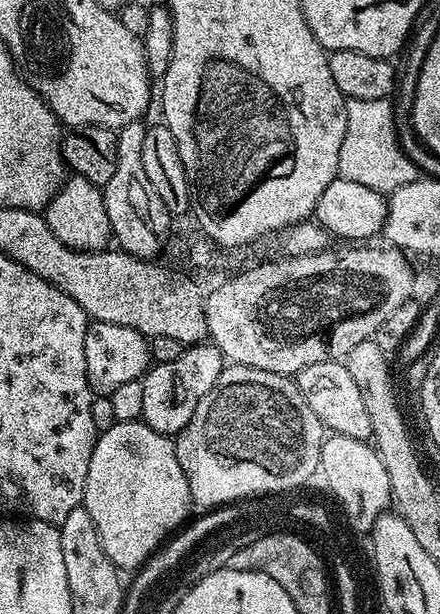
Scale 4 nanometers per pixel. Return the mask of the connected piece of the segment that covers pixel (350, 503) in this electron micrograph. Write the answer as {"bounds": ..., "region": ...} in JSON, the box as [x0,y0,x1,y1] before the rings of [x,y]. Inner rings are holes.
{"bounds":[320,433,392,531],"region":[[[331,433],[322,440],[320,470],[323,475],[326,473],[326,486],[342,505],[351,528],[373,531],[374,521],[387,513],[392,502],[388,472],[384,472],[384,464],[373,445],[360,438]]]}

